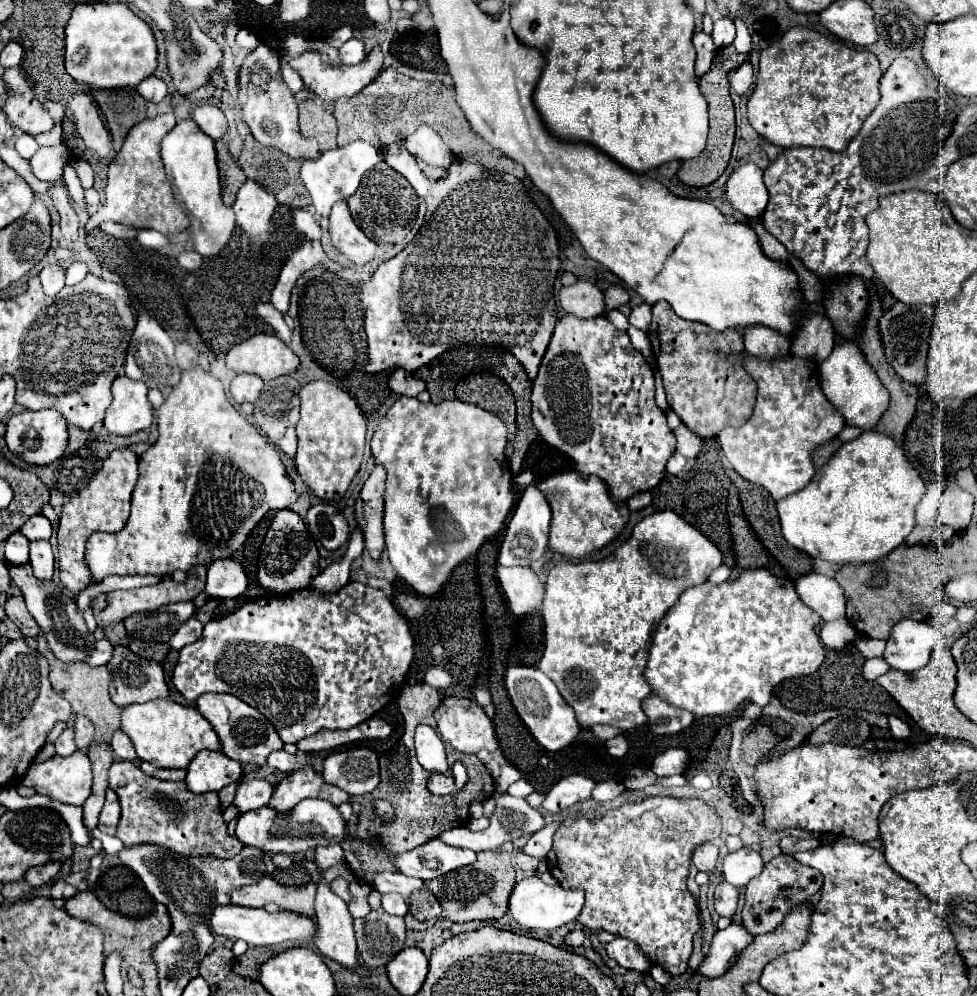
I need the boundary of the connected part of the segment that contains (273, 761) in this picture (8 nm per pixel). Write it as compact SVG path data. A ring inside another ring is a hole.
M275 751L275 753L269 755L269 765L279 769L279 771L283 771L283 773L295 771L295 763L297 763L295 755L291 755L287 751Z

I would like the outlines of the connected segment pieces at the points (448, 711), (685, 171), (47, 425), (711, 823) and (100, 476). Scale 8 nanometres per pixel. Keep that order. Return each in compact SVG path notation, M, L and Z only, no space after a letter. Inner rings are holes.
M443 699L435 711L435 721L443 741L461 753L479 753L481 749L495 751L499 747L491 719L483 707L471 699Z
M733 45L731 47L725 47L725 49L719 49L711 71L699 79L699 89L701 89L701 93L705 95L705 99L709 103L709 121L711 121L709 123L709 129L711 131L709 131L709 139L707 139L707 147L705 147L703 155L681 163L681 169L679 169L677 177L685 185L693 185L693 187L711 185L725 171L725 167L729 163L729 157L731 157L733 137L735 137L735 113L733 113L733 101L731 101L731 95L729 95L729 73L733 69L741 67L747 61L749 61L749 55L737 53L737 49Z
M41 409L41 411L23 411L19 415L13 415L7 421L7 433L5 443L11 453L21 455L25 463L31 465L49 465L63 457L67 445L69 445L69 429L65 417L55 409Z
M651 797L641 803L623 805L607 811L601 819L565 819L553 837L553 847L547 855L551 875L563 887L585 889L585 907L579 923L591 931L609 931L639 945L653 965L663 967L673 977L687 973L687 961L693 951L693 937L701 927L699 905L695 895L687 889L687 873L691 851L697 843L713 841L721 833L719 817L699 799L671 799Z
M127 447L117 449L103 461L101 471L87 483L87 487L63 505L63 511L59 517L59 531L57 531L59 571L61 571L61 583L69 591L71 597L79 595L83 589L97 583L85 561L87 539L97 531L117 533L125 527L125 523L129 519L131 493L137 483L137 477L139 477L139 455Z

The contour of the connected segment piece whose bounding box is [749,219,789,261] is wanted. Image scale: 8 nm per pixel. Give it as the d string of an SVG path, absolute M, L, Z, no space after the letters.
M753 219L749 225L757 231L757 235L761 239L761 245L763 245L763 251L765 251L767 257L779 259L779 261L789 261L789 251L785 249L785 245L781 245L769 231L765 231L765 225L759 219Z

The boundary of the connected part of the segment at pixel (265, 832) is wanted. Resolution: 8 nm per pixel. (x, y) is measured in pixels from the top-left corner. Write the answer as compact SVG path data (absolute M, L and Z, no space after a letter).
M303 799L295 809L279 813L273 807L261 807L257 811L247 811L239 815L235 835L241 843L253 845L261 849L263 853L305 853L307 849L327 845L327 843L339 843L345 839L347 825L335 809L335 805L323 801L323 799Z

